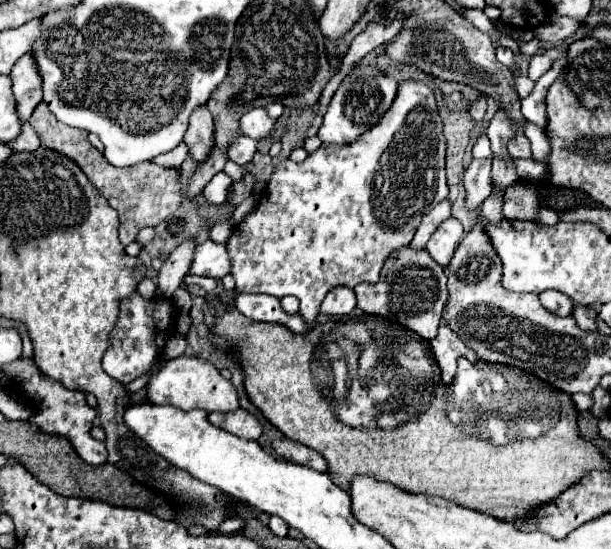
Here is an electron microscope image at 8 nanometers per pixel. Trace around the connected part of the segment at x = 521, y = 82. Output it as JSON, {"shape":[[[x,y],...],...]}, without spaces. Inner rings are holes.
{"shape":[[[515,75],[515,81],[513,81],[513,91],[517,91],[519,99],[527,97],[531,91],[533,91],[535,83],[527,77],[527,75]]]}

